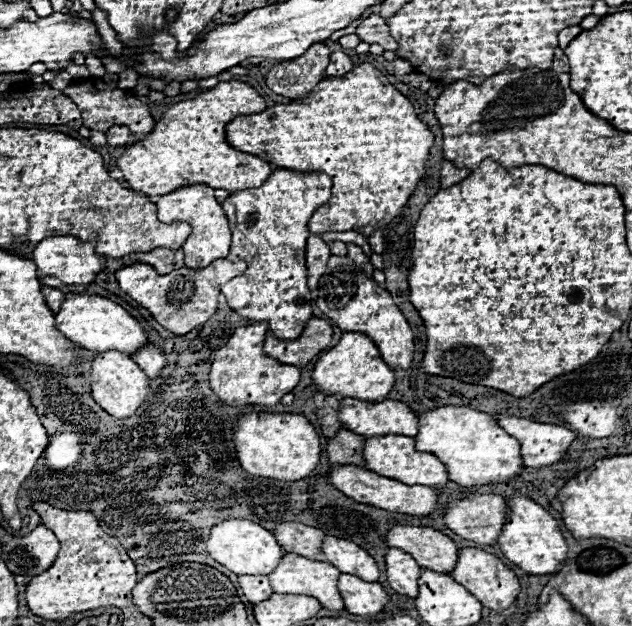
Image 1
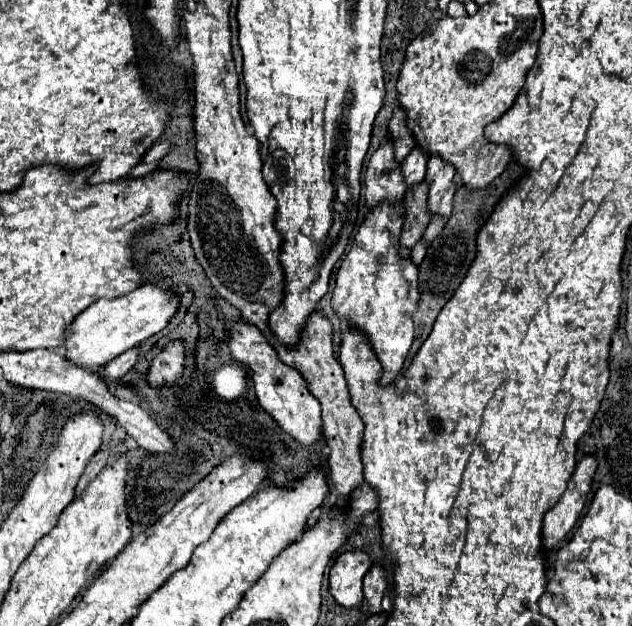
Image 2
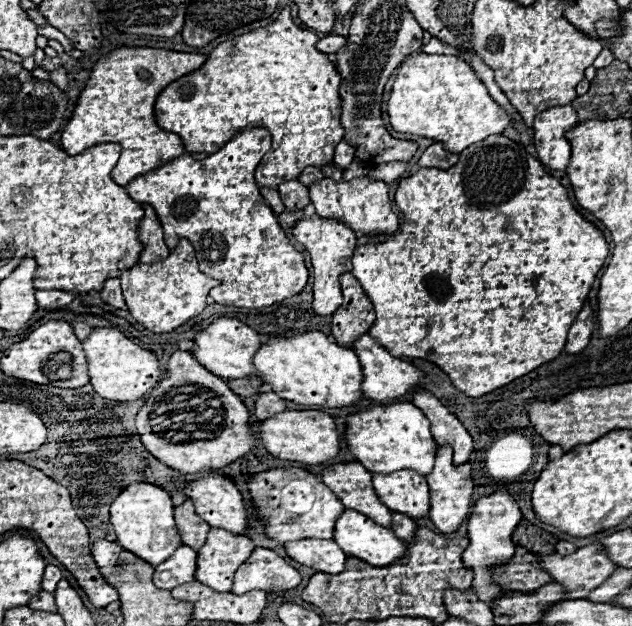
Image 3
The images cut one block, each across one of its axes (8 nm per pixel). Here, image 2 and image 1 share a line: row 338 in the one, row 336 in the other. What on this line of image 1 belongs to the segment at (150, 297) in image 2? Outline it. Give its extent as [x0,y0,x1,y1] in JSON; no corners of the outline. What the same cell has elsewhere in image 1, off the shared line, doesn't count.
[56,294,148,354]

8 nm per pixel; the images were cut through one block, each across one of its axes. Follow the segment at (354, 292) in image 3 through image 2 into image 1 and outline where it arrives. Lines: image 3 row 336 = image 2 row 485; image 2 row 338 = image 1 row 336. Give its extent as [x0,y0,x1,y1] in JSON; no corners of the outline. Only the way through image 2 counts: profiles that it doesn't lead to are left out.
[264,316,332,366]

